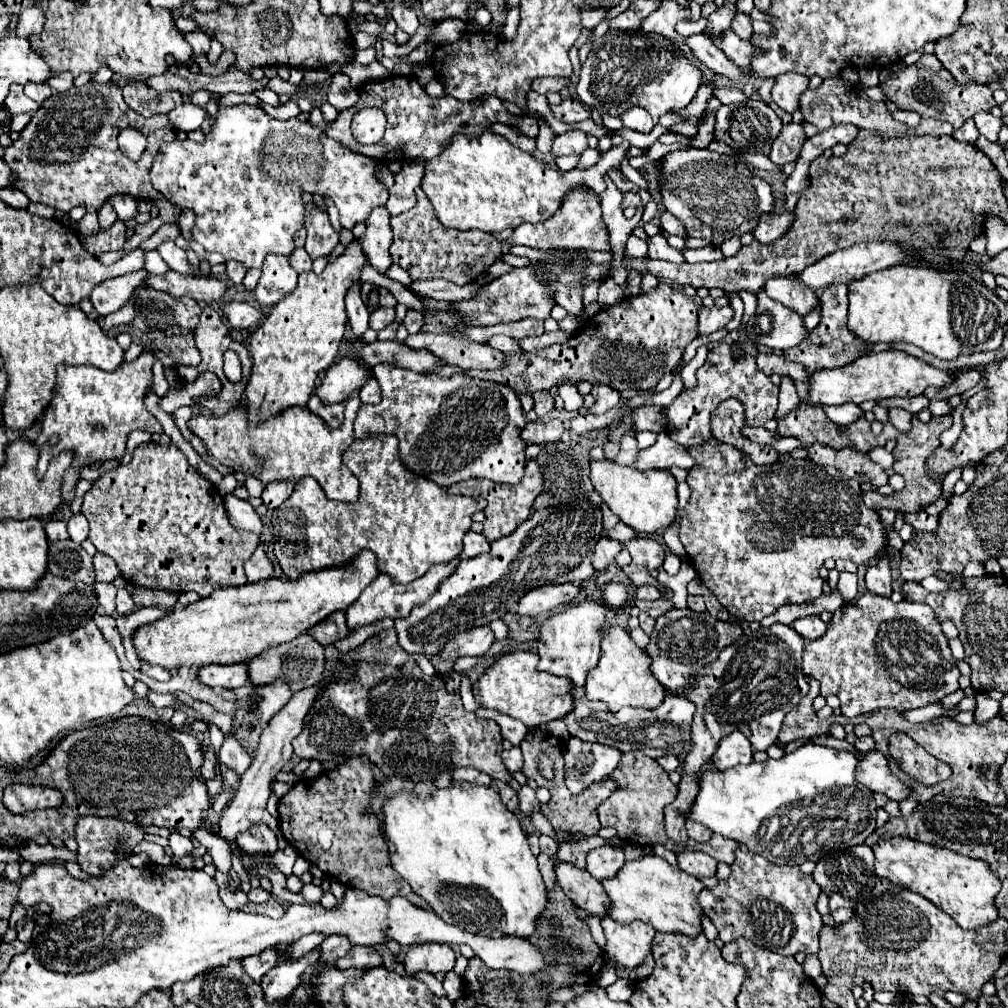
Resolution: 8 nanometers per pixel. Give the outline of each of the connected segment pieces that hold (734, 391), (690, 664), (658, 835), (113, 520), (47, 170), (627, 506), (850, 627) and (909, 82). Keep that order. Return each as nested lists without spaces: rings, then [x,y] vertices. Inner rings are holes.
[[[720,343],[714,347],[706,363],[696,371],[698,385],[694,389],[682,389],[682,393],[672,401],[672,405],[666,409],[666,419],[668,425],[666,429],[670,431],[670,439],[684,447],[694,447],[708,443],[712,439],[712,429],[710,429],[710,415],[712,411],[728,397],[740,397],[742,403],[746,405],[746,423],[752,427],[764,425],[766,419],[772,419],[778,407],[778,387],[770,381],[768,375],[764,375],[756,367],[756,359],[746,355],[736,359],[728,343]]]
[[[670,609],[656,619],[646,653],[652,659],[652,673],[670,693],[686,693],[696,687],[698,669],[718,659],[720,651],[742,637],[740,623],[720,621],[710,617],[708,611],[696,613],[692,609]]]
[[[640,751],[624,753],[610,779],[616,781],[618,787],[598,807],[598,817],[602,827],[614,827],[618,831],[618,837],[632,845],[662,843],[670,851],[676,851],[678,847],[666,837],[664,831],[664,807],[676,799],[678,787],[670,781],[668,773],[658,765],[658,761],[646,757]]]
[[[142,443],[136,447],[132,461],[118,469],[106,471],[92,489],[84,495],[82,513],[90,521],[90,541],[94,547],[112,557],[122,577],[146,589],[164,589],[172,593],[194,591],[208,597],[220,587],[238,587],[248,583],[244,563],[252,557],[258,535],[238,531],[230,525],[224,501],[218,487],[202,477],[186,459],[186,455],[172,443]]]
[[[88,83],[48,97],[32,115],[20,139],[4,149],[2,159],[14,175],[12,187],[24,191],[30,201],[50,205],[68,215],[78,205],[100,209],[114,195],[132,195],[150,201],[164,199],[148,183],[148,169],[160,145],[174,139],[176,131],[168,115],[160,113],[142,119],[124,103],[122,89],[116,83]],[[126,127],[138,129],[148,139],[146,151],[138,161],[128,159],[118,149],[116,137]]]
[[[600,459],[590,461],[590,479],[612,513],[638,533],[662,533],[676,519],[676,479],[668,469],[638,471],[636,467],[624,467],[610,459]]]
[[[864,591],[856,601],[846,603],[844,607],[840,607],[838,611],[832,613],[832,619],[828,623],[826,635],[806,643],[802,667],[804,667],[806,675],[812,675],[812,677],[816,677],[820,681],[820,695],[836,695],[840,699],[840,703],[842,703],[840,709],[842,709],[842,715],[846,715],[846,717],[864,715],[864,713],[872,713],[872,711],[886,709],[886,707],[894,707],[894,709],[900,709],[900,711],[908,711],[908,709],[916,709],[916,707],[926,707],[928,703],[940,701],[946,695],[954,693],[958,689],[958,677],[960,677],[960,671],[956,667],[956,659],[952,657],[950,647],[948,647],[948,639],[946,639],[946,635],[940,629],[940,621],[936,619],[936,615],[932,613],[932,609],[926,603],[914,603],[914,601],[906,601],[906,599],[900,601],[900,603],[894,603],[890,597],[876,595],[876,593],[870,593],[870,591]]]
[[[926,53],[920,57],[918,63],[892,73],[882,89],[898,105],[898,109],[916,111],[922,115],[922,119],[948,121],[954,129],[960,129],[962,123],[966,119],[972,119],[974,113],[990,111],[996,105],[996,101],[992,99],[992,91],[986,85],[956,83],[956,79],[952,79],[950,71],[944,69],[944,65],[934,55],[926,55]]]

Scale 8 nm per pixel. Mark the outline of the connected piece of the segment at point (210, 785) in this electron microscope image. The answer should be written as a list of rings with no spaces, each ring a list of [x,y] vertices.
[[[217,762],[215,769],[216,769],[217,776],[212,780],[206,781],[208,794],[211,798],[215,797],[222,791],[222,777],[220,775],[219,762]]]

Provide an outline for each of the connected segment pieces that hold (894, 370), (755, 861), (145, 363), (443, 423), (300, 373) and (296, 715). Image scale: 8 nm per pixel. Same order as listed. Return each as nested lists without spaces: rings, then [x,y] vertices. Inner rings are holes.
[[[880,351],[880,353],[868,353],[854,363],[846,367],[836,369],[824,369],[812,375],[808,381],[810,385],[810,403],[812,405],[842,405],[842,403],[856,403],[868,399],[888,399],[888,397],[916,397],[922,395],[926,387],[948,387],[956,377],[956,371],[944,371],[938,369],[910,353],[904,351]]]
[[[746,845],[736,851],[732,875],[720,881],[714,889],[702,889],[698,903],[702,911],[716,925],[724,943],[746,937],[758,947],[776,951],[778,955],[818,953],[818,933],[822,929],[822,915],[816,909],[820,887],[812,875],[804,875],[798,867],[776,865],[752,853]]]
[[[152,343],[144,345],[140,357],[132,363],[122,361],[120,367],[114,371],[100,371],[96,367],[72,367],[60,365],[56,369],[56,389],[50,407],[42,417],[42,431],[36,439],[40,447],[40,461],[38,461],[38,475],[46,473],[48,461],[56,457],[64,449],[74,451],[74,463],[68,469],[64,483],[62,483],[62,497],[66,503],[74,499],[74,487],[78,483],[78,471],[84,465],[94,461],[108,461],[120,459],[126,447],[126,437],[134,429],[142,429],[148,433],[162,433],[160,421],[146,409],[144,399],[152,387],[152,365],[156,361],[156,347]],[[102,423],[104,429],[96,431],[94,425]],[[50,437],[58,437],[58,443],[50,445]]]
[[[376,365],[374,369],[376,381],[382,389],[382,401],[378,405],[360,405],[356,421],[354,421],[354,437],[360,439],[368,433],[392,433],[400,439],[400,457],[410,471],[436,481],[442,487],[452,483],[486,477],[496,483],[514,485],[524,475],[526,463],[526,443],[520,439],[520,431],[526,425],[526,415],[522,411],[520,399],[512,387],[506,383],[496,383],[488,379],[478,379],[470,375],[420,375],[402,367]]]
[[[352,239],[344,253],[328,263],[320,275],[314,271],[300,273],[296,291],[280,299],[264,323],[252,333],[250,355],[254,365],[246,383],[250,423],[256,425],[286,407],[304,407],[308,403],[318,373],[326,371],[338,355],[348,323],[346,293],[356,281],[360,281],[364,265],[368,265],[368,257],[362,251],[360,241]]]
[[[314,685],[310,689],[294,693],[292,699],[288,701],[288,705],[280,713],[276,713],[274,719],[272,719],[272,723],[268,723],[268,727],[262,731],[258,749],[256,749],[256,753],[252,757],[252,765],[242,775],[240,787],[236,789],[236,793],[234,793],[232,801],[228,803],[228,807],[224,809],[220,821],[212,825],[212,833],[216,833],[218,837],[222,837],[232,849],[238,849],[236,835],[240,831],[250,829],[252,825],[265,824],[276,835],[279,832],[281,833],[280,820],[266,811],[266,803],[268,803],[268,797],[270,797],[270,791],[272,791],[274,775],[290,761],[290,757],[292,757],[292,739],[302,731],[302,727],[304,727],[304,715],[308,713],[308,707],[312,705],[312,699],[316,699],[316,695],[320,693],[320,687],[322,685]]]

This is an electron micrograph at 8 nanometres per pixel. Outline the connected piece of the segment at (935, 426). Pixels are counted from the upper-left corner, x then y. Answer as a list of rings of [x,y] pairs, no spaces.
[[[942,415],[942,417],[932,417],[930,423],[922,423],[918,417],[914,417],[914,423],[912,423],[912,429],[906,433],[906,435],[900,435],[898,437],[898,443],[894,447],[894,471],[900,473],[904,479],[906,479],[906,487],[898,493],[892,493],[888,497],[882,497],[878,495],[876,491],[868,491],[864,493],[864,503],[874,509],[874,511],[880,511],[880,509],[894,509],[894,511],[900,511],[900,513],[918,513],[922,511],[924,507],[932,505],[938,497],[940,497],[940,491],[942,491],[942,483],[934,481],[932,477],[928,477],[926,473],[926,461],[928,457],[936,451],[938,447],[938,437],[944,429],[948,429],[952,425],[952,417],[950,415]]]

